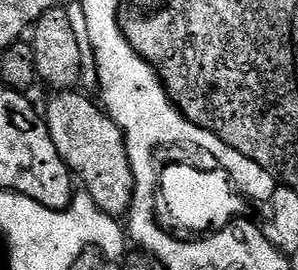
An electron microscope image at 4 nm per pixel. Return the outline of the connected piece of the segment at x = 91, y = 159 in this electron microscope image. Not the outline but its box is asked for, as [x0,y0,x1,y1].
[46,89,136,217]

